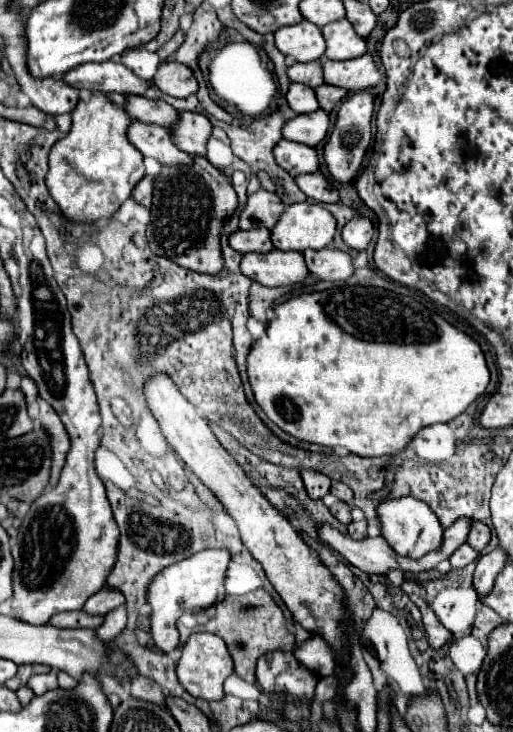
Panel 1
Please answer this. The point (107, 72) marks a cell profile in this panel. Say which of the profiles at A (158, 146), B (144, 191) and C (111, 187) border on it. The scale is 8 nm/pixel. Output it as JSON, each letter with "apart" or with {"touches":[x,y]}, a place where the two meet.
{"A":"apart","B":"apart","C":{"touches":[103,91]}}

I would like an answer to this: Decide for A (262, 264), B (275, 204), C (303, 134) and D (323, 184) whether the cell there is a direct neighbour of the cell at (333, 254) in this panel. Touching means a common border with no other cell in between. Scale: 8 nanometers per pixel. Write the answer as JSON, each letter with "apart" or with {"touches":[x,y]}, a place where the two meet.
{"A":{"touches":[306,263]},"B":"apart","C":"apart","D":"apart"}

